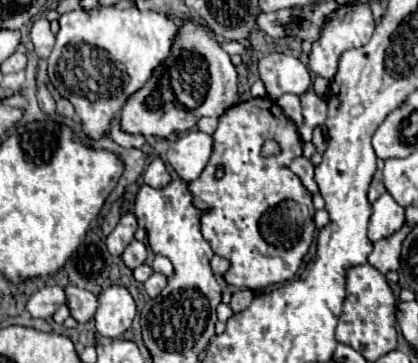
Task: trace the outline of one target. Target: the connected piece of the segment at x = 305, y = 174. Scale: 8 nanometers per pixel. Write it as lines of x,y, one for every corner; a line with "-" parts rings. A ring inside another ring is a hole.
296,157
296,159
292,161
290,169
300,177
300,181
306,185
306,189
308,189
310,193
316,193
316,191
318,191
318,185
316,185
316,181
314,181
314,165
312,165
310,159
306,159
306,157

